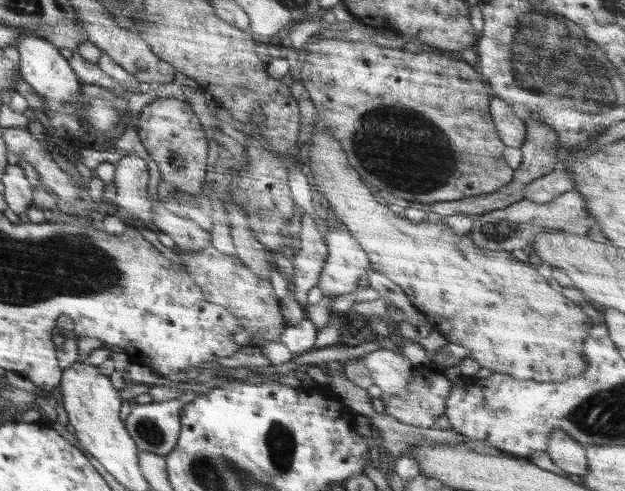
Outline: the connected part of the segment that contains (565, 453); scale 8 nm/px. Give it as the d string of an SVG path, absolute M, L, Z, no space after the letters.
M554 429L549 434L545 453L565 472L583 475L588 470L585 447L564 431Z

